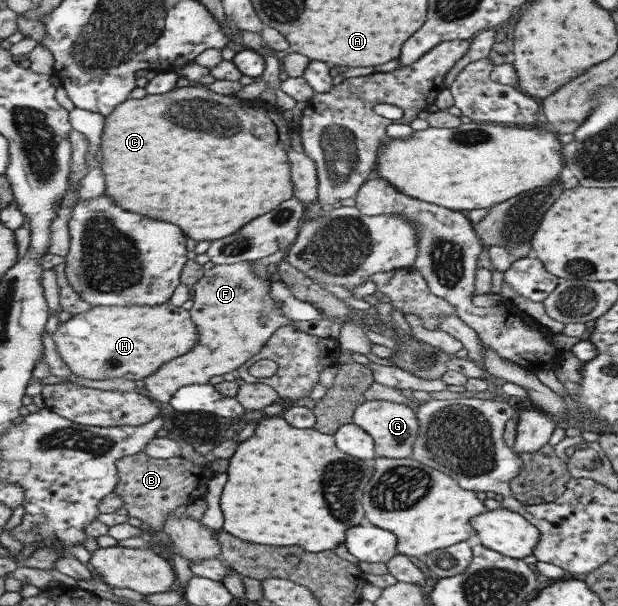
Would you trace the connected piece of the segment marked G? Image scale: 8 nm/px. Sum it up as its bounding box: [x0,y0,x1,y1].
[354,400,421,458]

